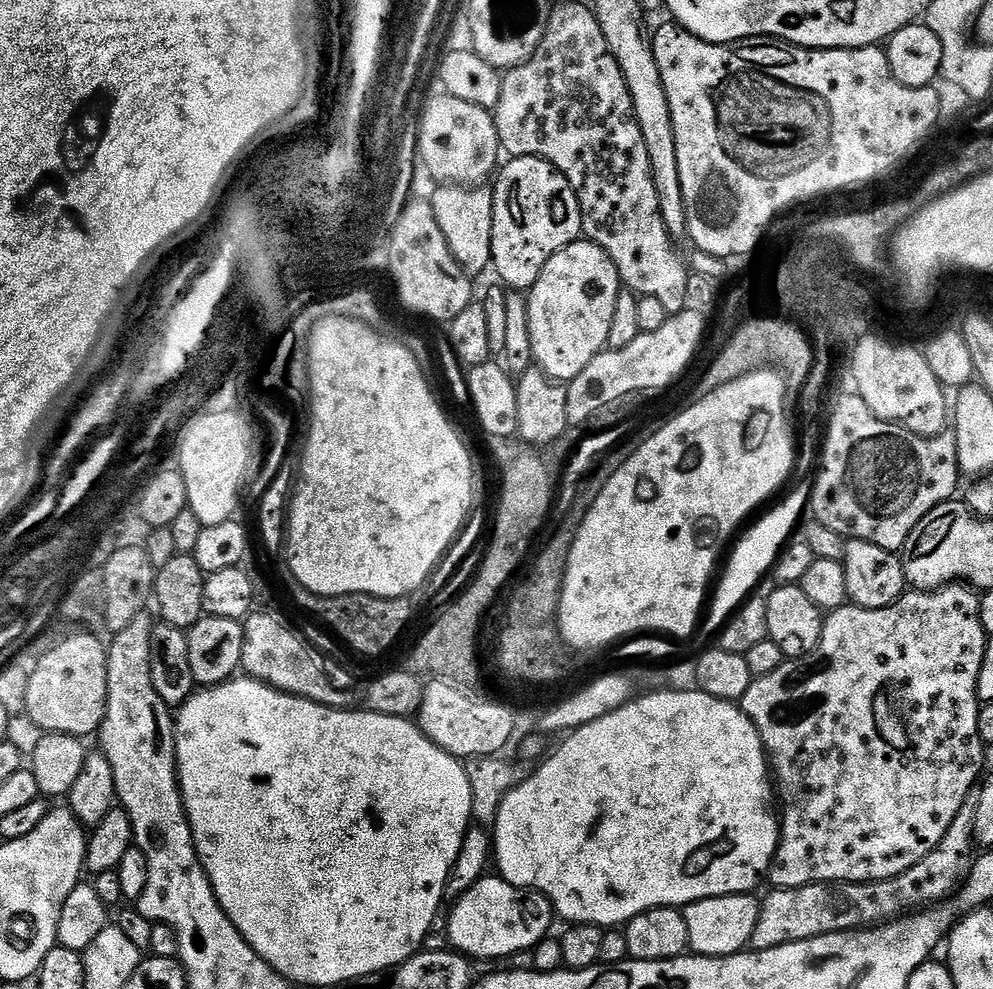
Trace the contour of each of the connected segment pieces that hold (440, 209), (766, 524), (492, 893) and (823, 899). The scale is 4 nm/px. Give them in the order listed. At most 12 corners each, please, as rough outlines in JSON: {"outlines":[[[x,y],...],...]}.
{"outlines":[[[440,186],[432,196],[463,271],[492,263],[493,189]],[[800,484],[744,537],[716,588],[723,625],[757,591],[809,504]],[[485,875],[455,897],[455,951],[500,960],[549,935],[552,903]],[[954,818],[922,862],[871,884],[777,888],[751,951],[928,910],[974,863]]]}

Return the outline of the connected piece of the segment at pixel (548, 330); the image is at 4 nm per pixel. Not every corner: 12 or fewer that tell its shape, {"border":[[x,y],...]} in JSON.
{"border":[[587,238],[558,250],[528,296],[545,376],[605,351],[620,275]]}

